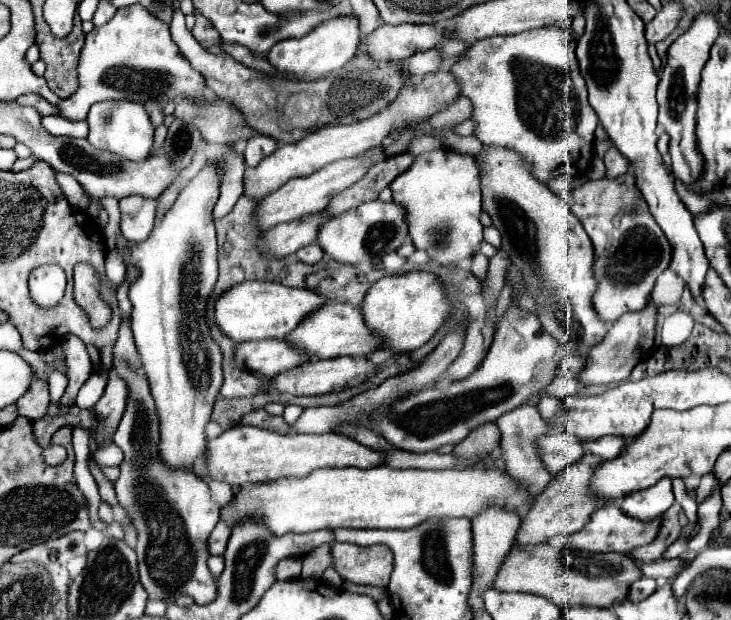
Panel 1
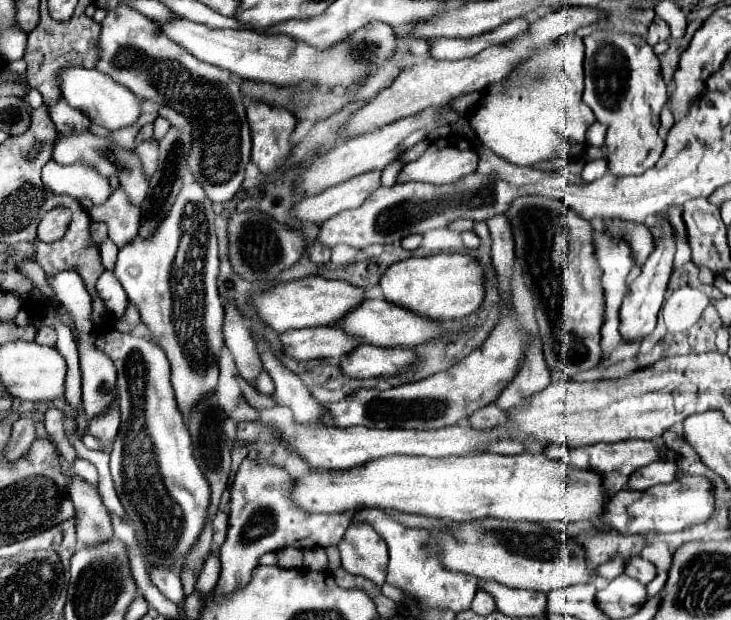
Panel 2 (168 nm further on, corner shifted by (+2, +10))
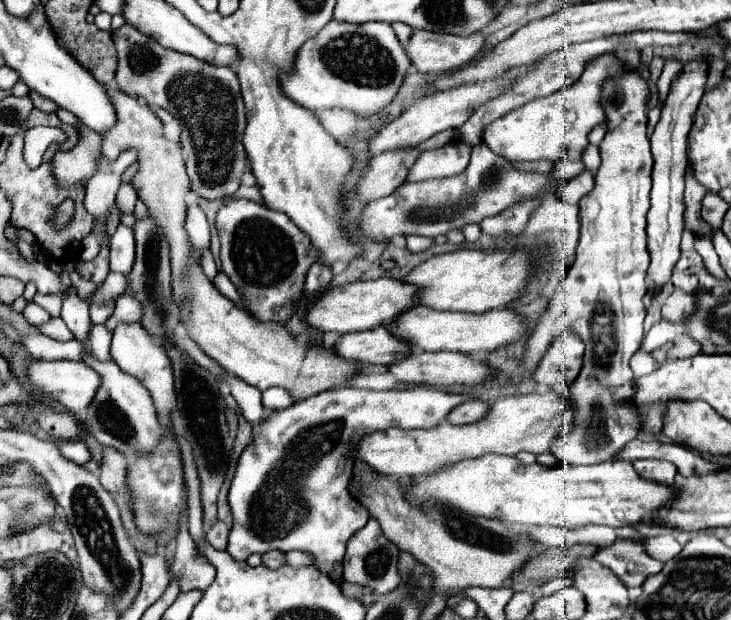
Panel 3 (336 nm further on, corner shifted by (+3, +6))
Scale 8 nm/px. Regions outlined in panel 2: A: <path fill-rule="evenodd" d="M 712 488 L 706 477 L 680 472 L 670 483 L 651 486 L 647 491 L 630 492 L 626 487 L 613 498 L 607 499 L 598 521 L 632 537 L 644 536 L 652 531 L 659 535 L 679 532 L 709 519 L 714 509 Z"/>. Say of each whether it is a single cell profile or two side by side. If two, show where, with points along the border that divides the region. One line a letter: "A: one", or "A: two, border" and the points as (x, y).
A: one

